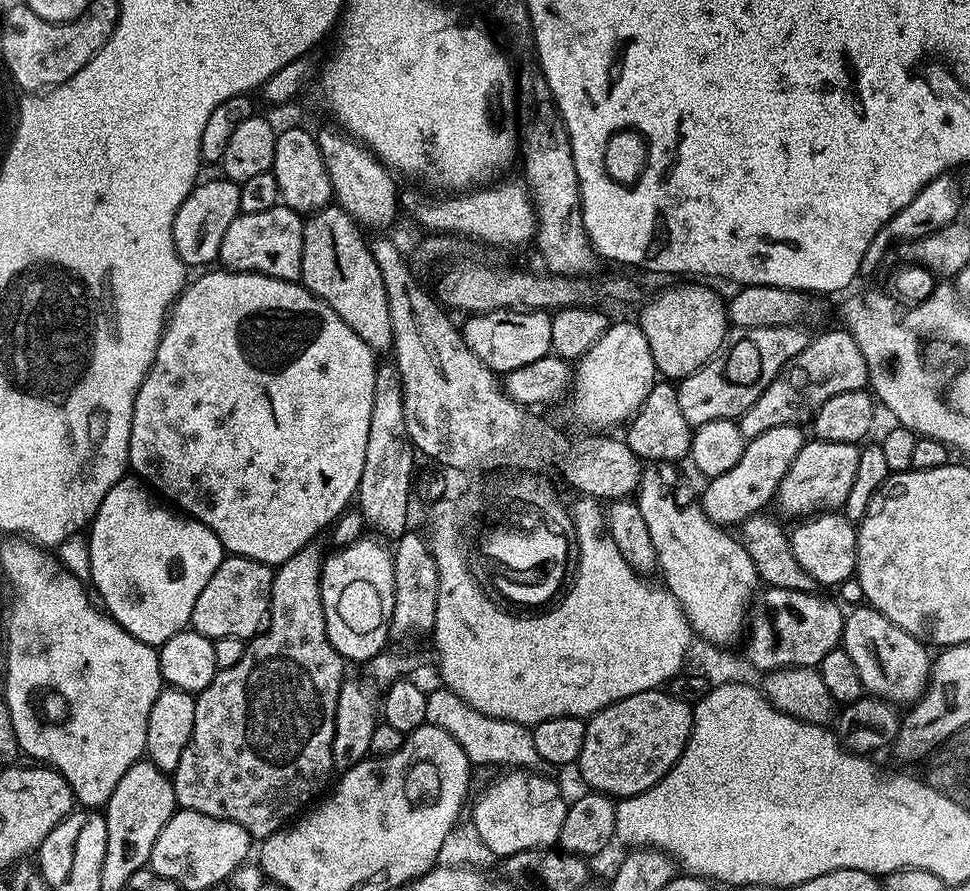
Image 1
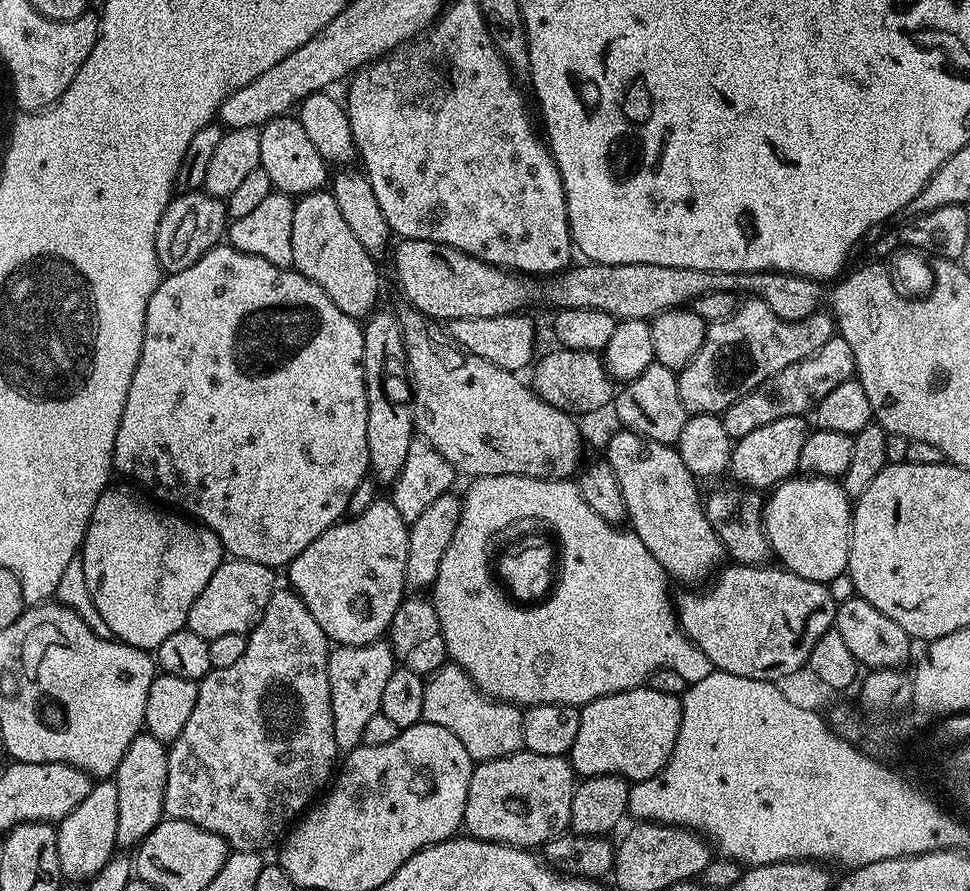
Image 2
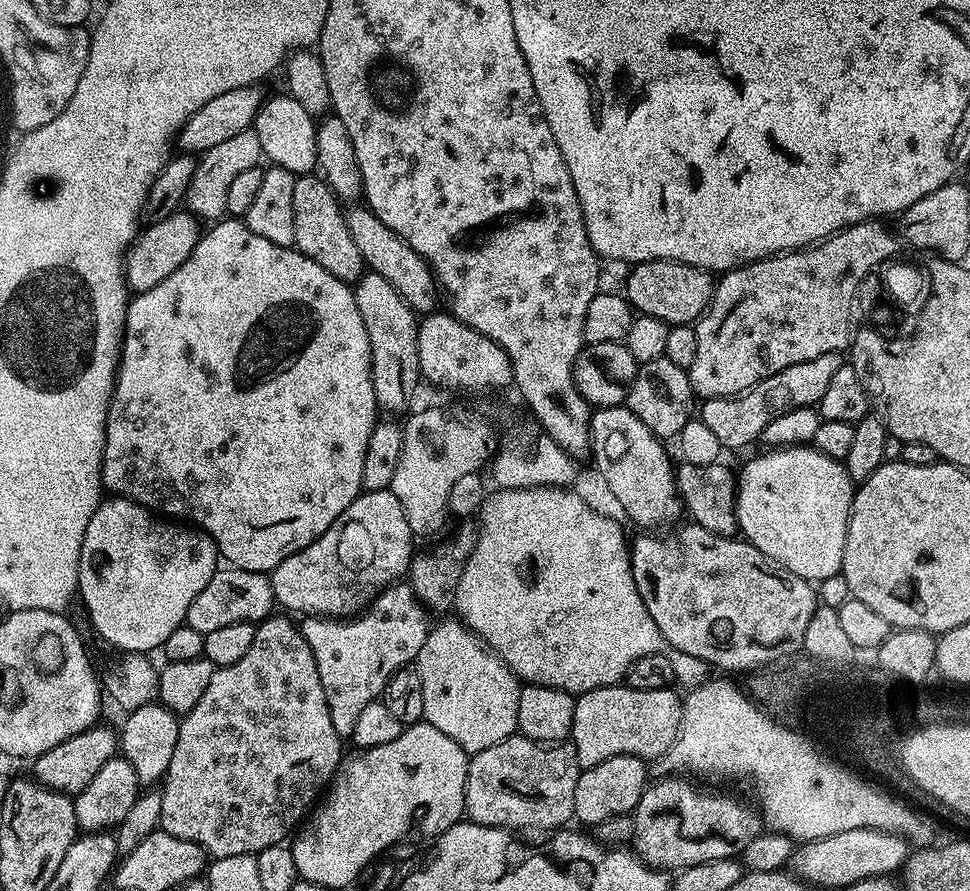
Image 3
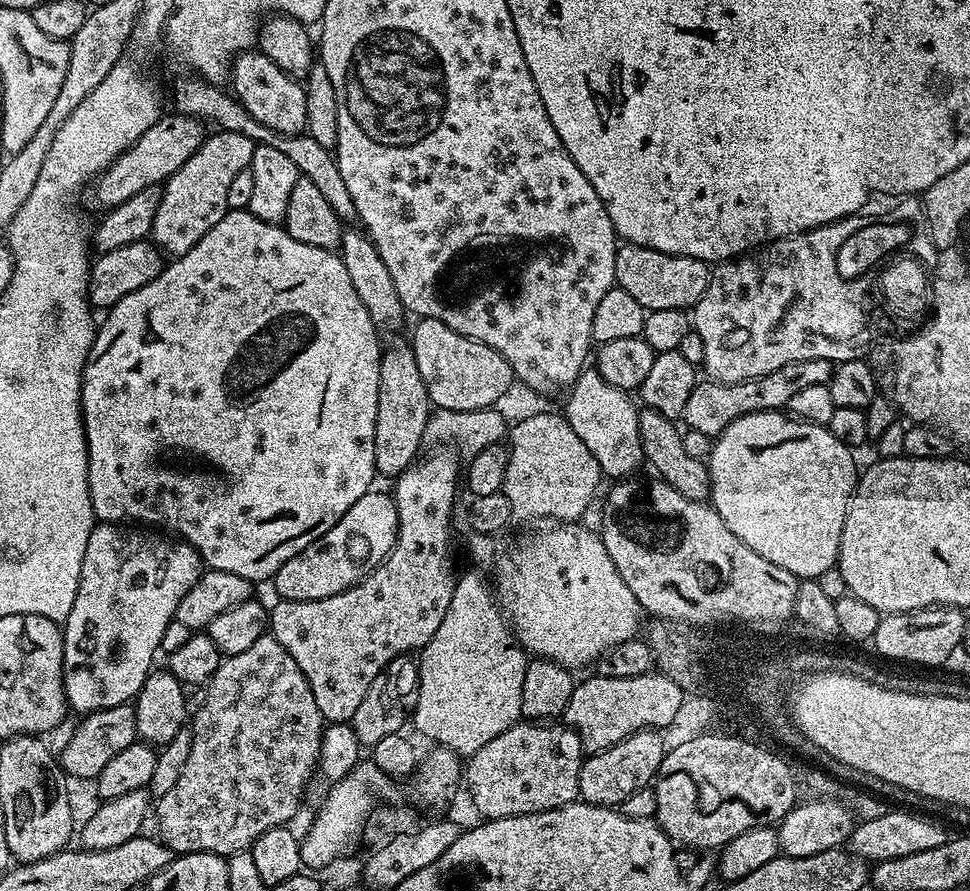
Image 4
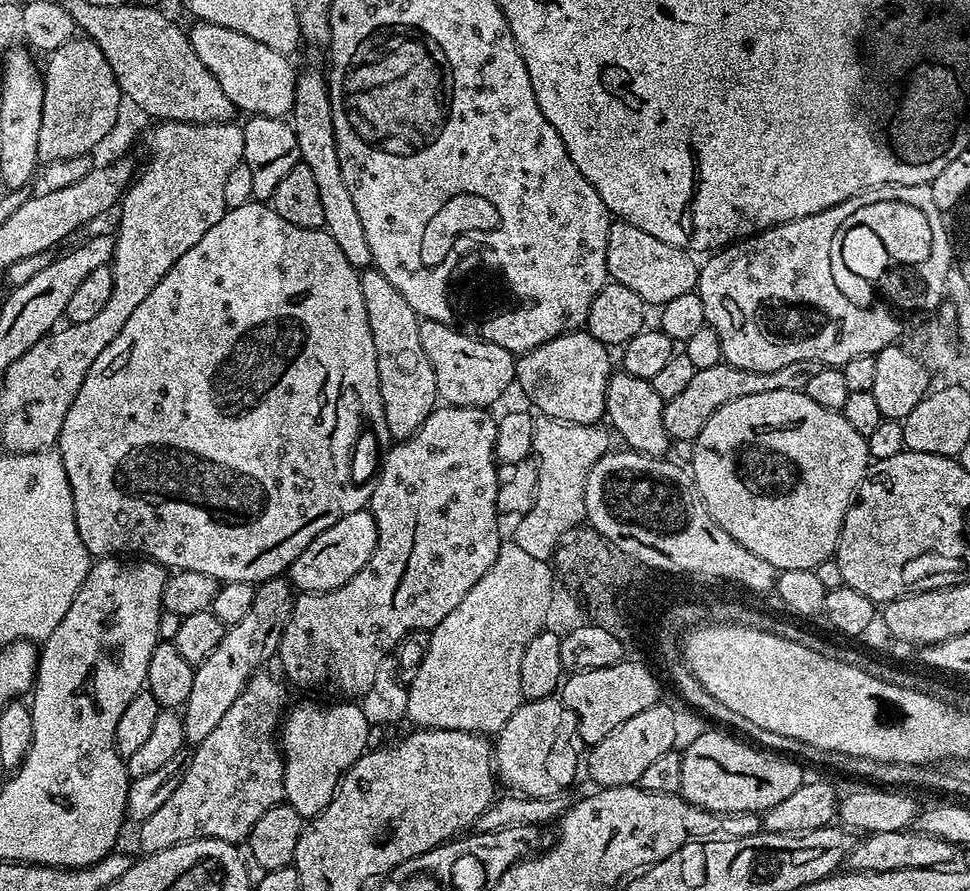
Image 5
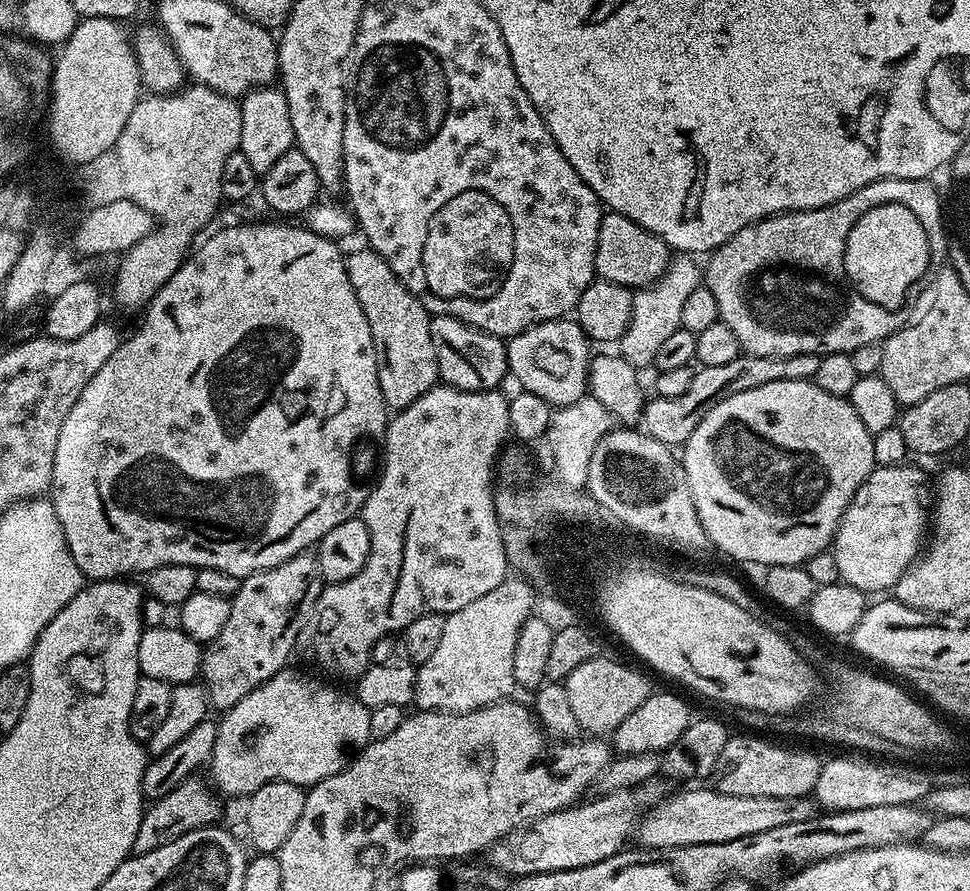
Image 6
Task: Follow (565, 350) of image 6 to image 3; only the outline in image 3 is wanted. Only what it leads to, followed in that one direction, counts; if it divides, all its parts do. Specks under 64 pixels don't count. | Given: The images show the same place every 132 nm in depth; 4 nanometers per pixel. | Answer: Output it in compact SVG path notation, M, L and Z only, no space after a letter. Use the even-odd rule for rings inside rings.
M627 406L596 408L590 422L591 459L612 491L620 508L642 530L660 530L673 525L682 516L680 497L676 494L674 460L668 457L661 437L656 436Z

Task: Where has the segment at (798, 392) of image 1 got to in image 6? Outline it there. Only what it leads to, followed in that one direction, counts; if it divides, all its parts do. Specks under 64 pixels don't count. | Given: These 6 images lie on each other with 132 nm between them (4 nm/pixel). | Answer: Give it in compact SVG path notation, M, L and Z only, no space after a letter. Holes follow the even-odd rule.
M741 354L734 362L722 366L697 367L694 382L690 382L690 390L686 394L678 394L678 398L662 398L653 395L644 405L644 412L638 421L639 427L650 438L666 445L686 443L690 434L698 430L698 422L718 406L718 402L726 402L730 394L742 394L742 390L754 390L754 386L766 386L766 382L798 382L812 380L818 374L819 356L814 354L798 354L797 356L749 356Z

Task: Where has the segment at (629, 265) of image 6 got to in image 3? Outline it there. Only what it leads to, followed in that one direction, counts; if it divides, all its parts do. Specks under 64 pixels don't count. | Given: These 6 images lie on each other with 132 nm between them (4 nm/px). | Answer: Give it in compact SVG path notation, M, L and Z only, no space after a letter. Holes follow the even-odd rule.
M647 260L631 265L626 295L628 303L639 315L658 318L669 326L695 325L712 304L716 289L713 273L698 266L690 266L673 260Z

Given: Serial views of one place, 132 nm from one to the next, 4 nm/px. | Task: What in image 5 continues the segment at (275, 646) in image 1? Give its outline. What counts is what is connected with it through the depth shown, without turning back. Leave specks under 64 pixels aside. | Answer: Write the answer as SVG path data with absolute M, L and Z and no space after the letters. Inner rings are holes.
M261 670L246 682L246 686L230 710L202 738L202 742L195 745L192 761L187 761L182 782L178 782L174 794L162 802L162 806L150 818L139 821L141 853L151 854L161 852L170 846L178 846L182 842L191 840L221 840L239 845L247 841L250 830L254 830L254 822L266 814L275 804L284 800L284 758L281 745L278 743L278 733L282 728L282 721L286 715L284 708L284 688L268 673Z

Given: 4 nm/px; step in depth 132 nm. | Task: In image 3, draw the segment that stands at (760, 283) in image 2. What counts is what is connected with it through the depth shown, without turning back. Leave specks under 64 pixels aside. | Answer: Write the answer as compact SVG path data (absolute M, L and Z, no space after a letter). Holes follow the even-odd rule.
M366 206L351 207L346 213L347 229L358 252L362 254L365 267L382 275L400 294L403 300L418 314L430 314L437 309L440 292L428 263L404 240L394 234L377 215Z

